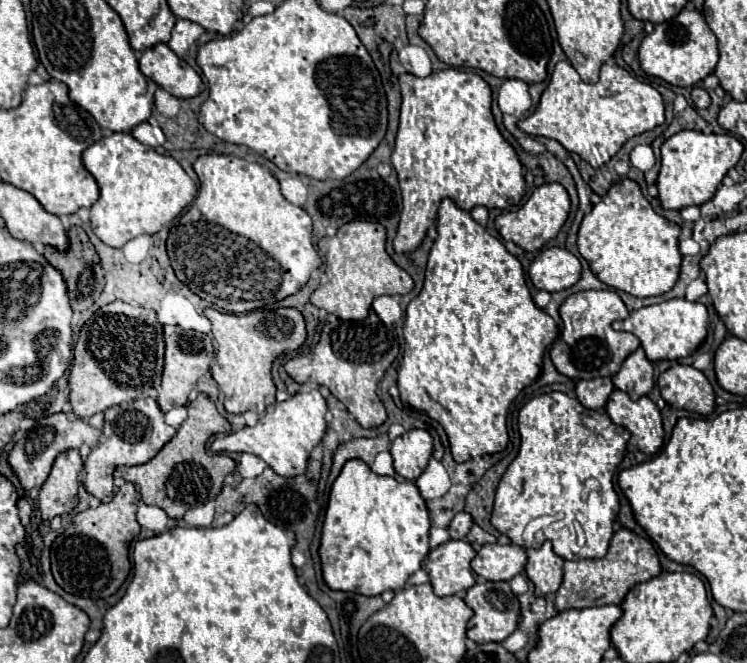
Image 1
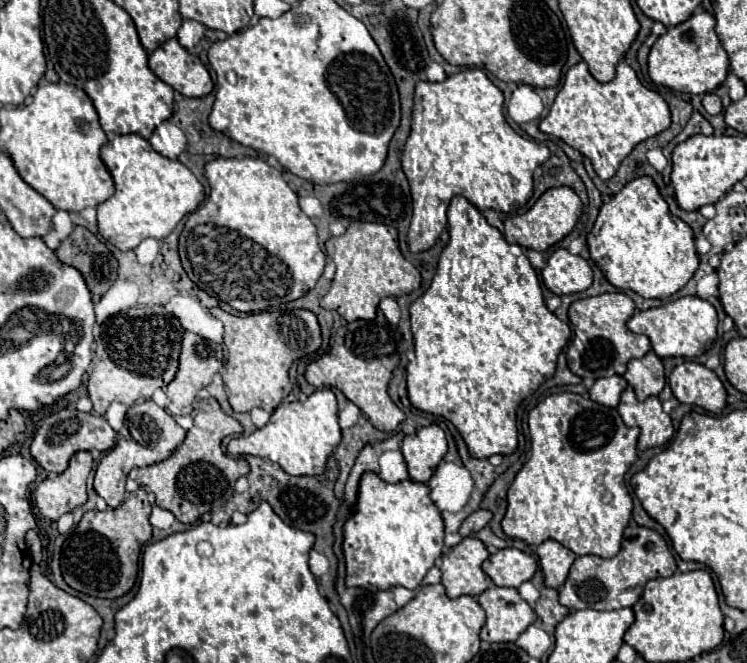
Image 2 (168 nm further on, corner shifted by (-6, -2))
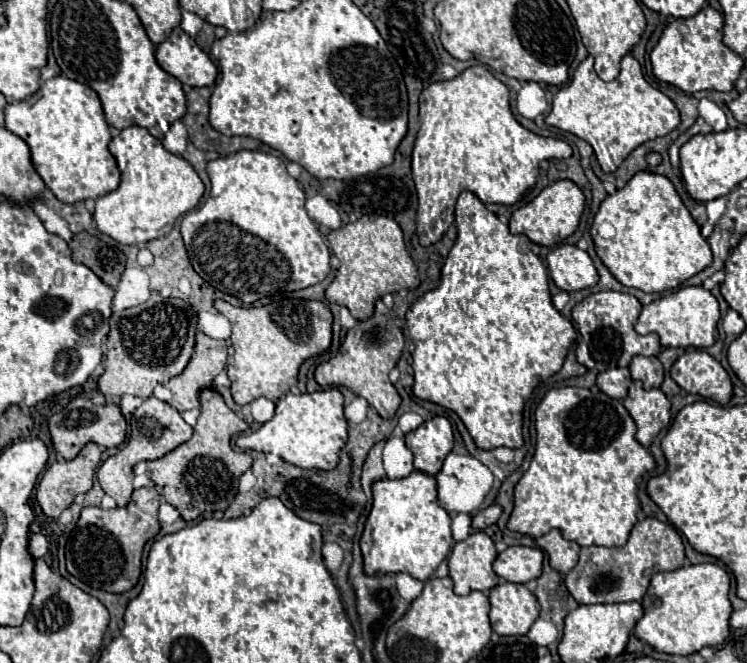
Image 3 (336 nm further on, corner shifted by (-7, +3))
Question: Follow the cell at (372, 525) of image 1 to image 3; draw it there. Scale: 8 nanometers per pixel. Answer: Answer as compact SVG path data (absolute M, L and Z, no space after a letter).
M415 470L401 480L377 480L373 484L373 506L359 540L365 574L387 576L405 572L421 582L429 580L453 546L449 524L449 514L437 502L433 476Z

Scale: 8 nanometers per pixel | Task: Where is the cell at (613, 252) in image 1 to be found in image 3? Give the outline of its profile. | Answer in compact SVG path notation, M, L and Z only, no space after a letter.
M647 170L637 172L625 188L601 202L591 236L597 256L615 280L643 292L673 290L709 266L713 258L707 240L701 236L697 222L683 206L673 184L665 176Z

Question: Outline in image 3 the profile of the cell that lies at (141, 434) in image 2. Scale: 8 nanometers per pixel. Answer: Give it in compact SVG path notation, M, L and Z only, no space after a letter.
M155 396L147 398L133 414L133 418L129 420L131 424L131 432L129 432L129 440L125 442L125 446L109 456L99 472L97 472L97 480L103 488L103 492L107 492L111 498L115 498L117 506L125 506L131 498L131 492L133 492L133 478L131 478L131 470L137 462L141 460L157 460L161 456L165 456L167 452L171 452L173 448L177 448L179 444L187 442L193 434L193 428L179 416L177 410L173 410L173 406L169 406L167 402L161 402L157 400Z

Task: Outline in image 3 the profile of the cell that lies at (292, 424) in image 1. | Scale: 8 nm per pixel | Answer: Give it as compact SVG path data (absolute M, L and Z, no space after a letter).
M337 388L317 390L313 394L287 394L277 402L275 416L257 432L241 434L235 444L243 450L273 452L285 462L307 470L333 470L339 462L339 450L347 442L347 420L343 416L343 394Z

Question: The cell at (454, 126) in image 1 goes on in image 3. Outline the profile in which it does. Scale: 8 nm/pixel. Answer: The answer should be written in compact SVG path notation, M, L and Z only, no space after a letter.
M475 64L463 70L453 80L429 84L419 96L419 120L421 120L421 128L417 132L415 146L413 146L411 170L413 170L413 180L419 196L417 236L421 246L435 244L447 232L447 228L453 224L455 200L463 190L473 192L477 198L483 200L483 204L495 202L495 204L513 206L535 186L541 158L549 160L549 158L571 156L571 146L567 142L537 136L531 130L523 128L513 118L509 108L507 86L499 82L483 64Z

